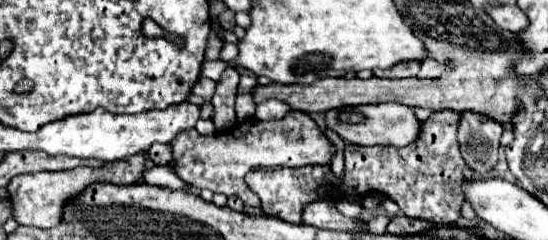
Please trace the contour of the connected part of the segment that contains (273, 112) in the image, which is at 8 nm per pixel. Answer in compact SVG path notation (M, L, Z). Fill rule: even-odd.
M269 100L269 102L257 104L255 116L257 116L257 120L279 120L279 118L283 118L289 110L291 110L291 108L287 108L285 102Z

